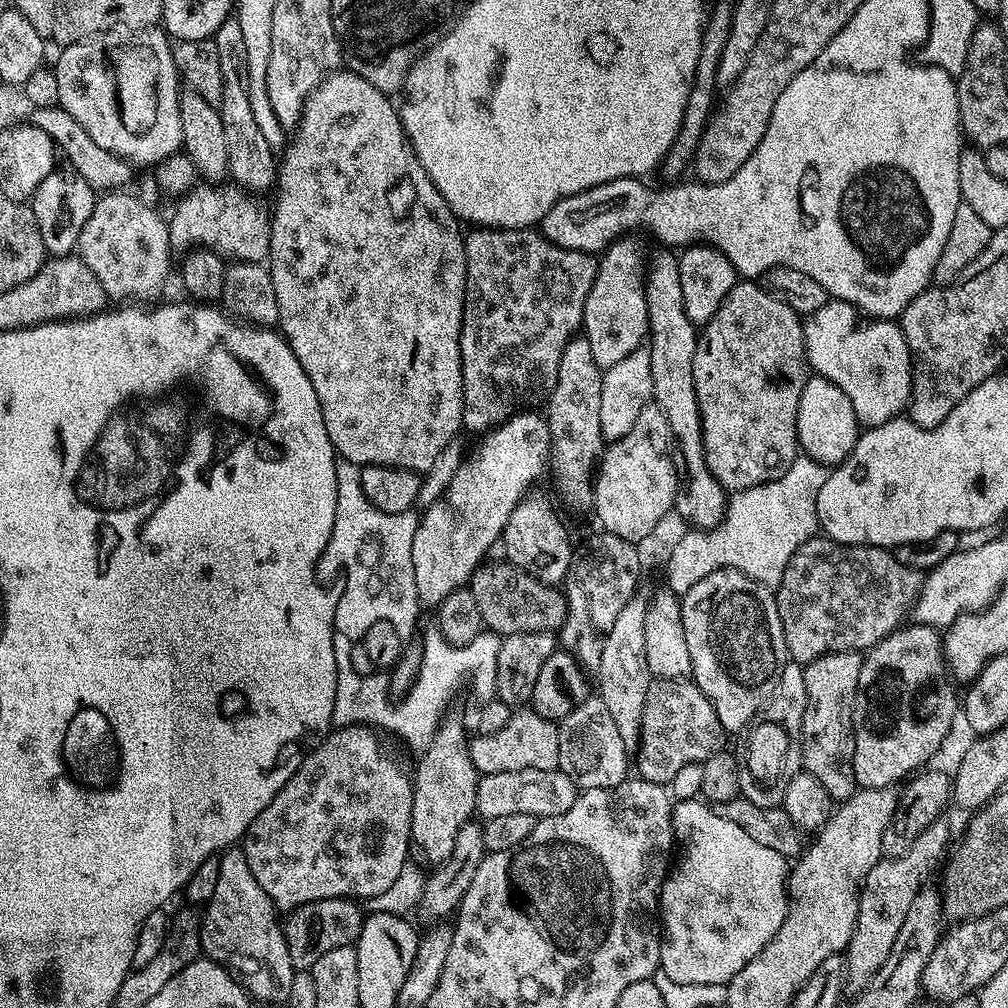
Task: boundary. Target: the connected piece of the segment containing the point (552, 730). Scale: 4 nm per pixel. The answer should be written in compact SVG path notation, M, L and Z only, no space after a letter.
M520 706L513 711L510 722L506 722L502 730L485 736L473 735L468 753L476 771L485 776L502 774L506 770L554 770L560 766L559 737L557 721L542 718L542 714L538 714L531 706Z

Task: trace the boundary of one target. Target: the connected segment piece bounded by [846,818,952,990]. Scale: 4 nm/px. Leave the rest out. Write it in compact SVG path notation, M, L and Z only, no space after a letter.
M944 818L935 820L930 826L926 826L926 830L922 830L922 834L918 834L914 846L910 846L910 850L906 854L881 858L870 870L870 874L866 874L860 889L860 905L854 934L846 949L846 984L849 989L863 990L872 981L874 974L878 974L882 962L886 962L886 958L890 958L890 949L894 947L894 938L898 938L898 930L902 930L902 921L906 918L906 910L910 910L910 902L914 902L914 894L925 887L927 880L924 879L927 878L928 871L935 866L936 860L937 864L943 861L949 851L948 839L951 838L952 832L948 829L946 821L947 819Z

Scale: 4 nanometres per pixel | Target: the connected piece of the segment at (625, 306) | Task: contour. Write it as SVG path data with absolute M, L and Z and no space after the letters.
M621 238L604 249L596 265L594 286L590 286L584 307L582 334L590 342L594 362L601 370L614 366L614 362L622 362L626 354L645 343L648 334L644 293L646 252L628 240L631 239Z

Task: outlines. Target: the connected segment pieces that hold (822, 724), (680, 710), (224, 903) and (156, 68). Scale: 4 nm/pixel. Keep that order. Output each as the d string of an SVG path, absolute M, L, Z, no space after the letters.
M831 652L814 662L803 665L806 678L806 710L802 714L802 726L798 733L798 760L803 771L814 774L814 778L818 778L818 782L822 782L826 794L830 794L833 802L846 801L858 790L854 778L852 711L858 690L858 674L862 674L863 661L864 656L860 652Z
M653 679L648 685L646 694L646 706L642 710L642 722L640 723L640 743L634 749L634 768L638 771L639 779L649 780L655 784L671 785L674 774L682 770L687 764L703 764L706 758L710 758L715 752L725 747L726 733L724 727L718 722L718 714L714 706L702 694L702 690L691 679L678 680Z
M233 846L219 853L219 858L214 898L202 908L200 947L203 955L215 964L223 964L253 1000L265 1000L268 1004L287 1001L294 969L290 950L286 950L278 909L266 890L258 886L258 878L254 878L246 862L243 847Z
M159 27L139 30L113 30L97 34L79 44L70 44L54 63L58 78L59 107L64 108L110 154L120 156L133 166L155 166L182 148L182 118L178 118L178 98L182 81L176 72L173 45Z

